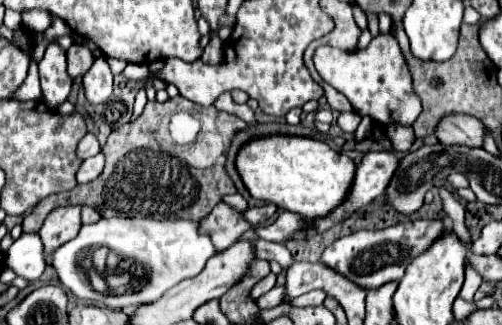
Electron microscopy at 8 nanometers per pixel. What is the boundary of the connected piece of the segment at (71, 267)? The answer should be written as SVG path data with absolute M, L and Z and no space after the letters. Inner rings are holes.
M102 217L100 221L92 225L82 225L80 233L60 245L56 253L52 253L52 267L56 269L60 283L70 289L76 297L80 299L98 299L104 301L112 309L124 309L130 305L140 305L140 303L150 303L160 299L168 289L178 285L182 279L196 277L206 261L216 253L212 241L208 235L198 235L198 223L184 221L184 219L154 219L154 217ZM94 245L104 245L112 251L116 251L122 259L130 259L136 263L142 263L146 267L144 277L142 277L142 287L132 293L124 295L102 295L96 293L92 287L88 287L86 273L80 267L82 255L94 247Z

